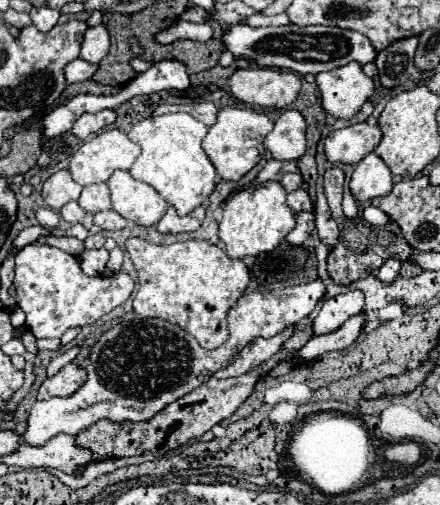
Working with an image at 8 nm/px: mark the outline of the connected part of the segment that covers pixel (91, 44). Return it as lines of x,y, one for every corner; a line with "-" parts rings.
100,24
94,28
88,28
84,34
84,42
82,42
82,50
80,50
80,58
90,62
90,64
98,64
110,48
110,36
108,30

